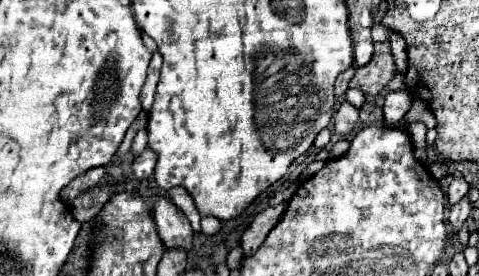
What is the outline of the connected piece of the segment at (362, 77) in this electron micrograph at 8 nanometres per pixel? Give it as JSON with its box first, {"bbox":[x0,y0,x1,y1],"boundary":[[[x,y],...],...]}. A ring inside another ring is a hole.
{"bbox":[349,43,397,95],"boundary":[[[375,43],[375,55],[365,67],[357,67],[355,77],[351,79],[349,87],[361,89],[365,95],[379,95],[383,87],[395,77],[397,67],[395,59],[391,53],[391,45],[385,43]]]}

